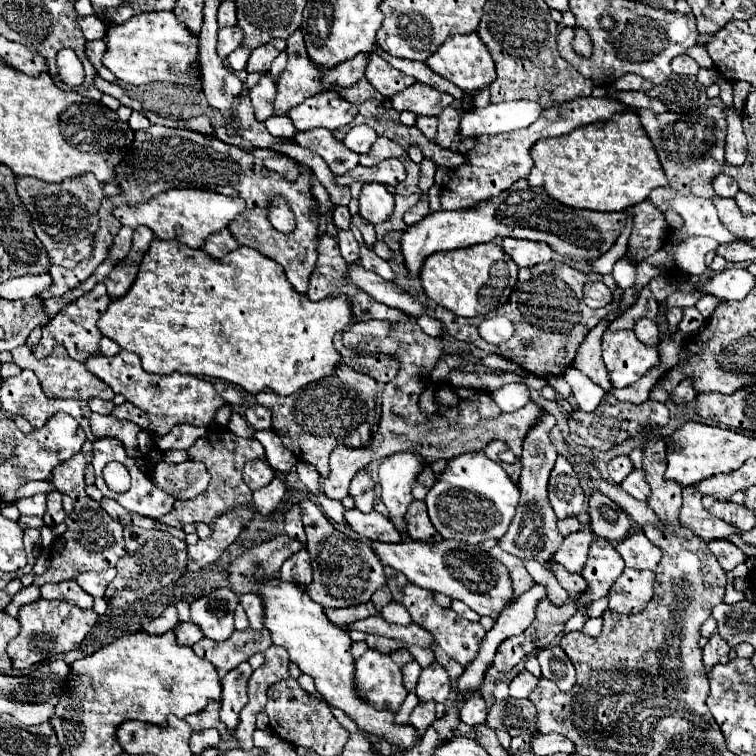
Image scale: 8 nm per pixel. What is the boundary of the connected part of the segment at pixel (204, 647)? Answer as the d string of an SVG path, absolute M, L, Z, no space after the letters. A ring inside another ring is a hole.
M234 630L232 636L224 642L212 642L208 638L202 638L200 642L196 642L192 646L192 650L208 660L220 678L224 678L230 670L234 670L238 664L246 662L250 656L254 656L256 652L264 652L272 646L270 634L266 630L244 630L238 632Z

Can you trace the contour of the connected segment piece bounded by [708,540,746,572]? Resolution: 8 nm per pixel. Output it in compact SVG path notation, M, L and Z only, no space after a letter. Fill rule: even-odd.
M712 540L712 542L708 542L708 546L712 548L712 554L718 558L720 566L726 572L734 570L738 564L742 564L746 560L746 556L740 554L740 550L736 550L736 546L732 546L728 540Z

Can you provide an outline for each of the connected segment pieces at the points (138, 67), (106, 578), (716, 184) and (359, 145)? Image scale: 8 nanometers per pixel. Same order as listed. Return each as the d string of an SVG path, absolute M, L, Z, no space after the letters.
M148 12L136 14L120 26L112 26L106 32L106 54L102 64L126 84L150 84L150 82L174 82L194 86L200 76L190 70L198 58L198 38L188 34L188 28L176 20L172 12Z
M108 568L104 572L88 572L88 574L80 574L76 578L76 582L80 584L82 590L86 590L90 596L94 598L104 598L104 590L106 586L114 580L116 576L116 570L114 568Z
M718 174L718 176L714 178L712 188L714 188L716 196L722 196L722 198L734 198L734 196L736 196L736 192L738 192L736 182L732 182L732 178L722 176L722 174Z
M354 126L344 139L344 144L356 154L366 154L376 140L376 132L370 126Z

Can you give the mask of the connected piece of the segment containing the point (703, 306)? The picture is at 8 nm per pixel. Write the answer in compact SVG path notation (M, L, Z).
M704 296L704 298L698 300L696 308L698 308L698 312L700 312L704 318L708 318L708 316L716 310L716 304L718 304L718 302L720 302L720 300L714 298L714 296Z

